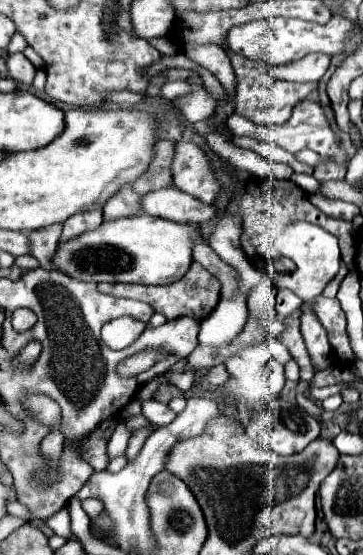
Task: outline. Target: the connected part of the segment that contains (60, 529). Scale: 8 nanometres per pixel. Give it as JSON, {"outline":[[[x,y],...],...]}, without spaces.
{"outline":[[[62,508],[62,510],[56,512],[54,516],[46,518],[44,524],[50,526],[58,536],[64,536],[64,538],[70,538],[70,536],[72,536],[72,530],[70,530],[70,516],[68,516],[68,510],[66,510],[66,508]]]}

